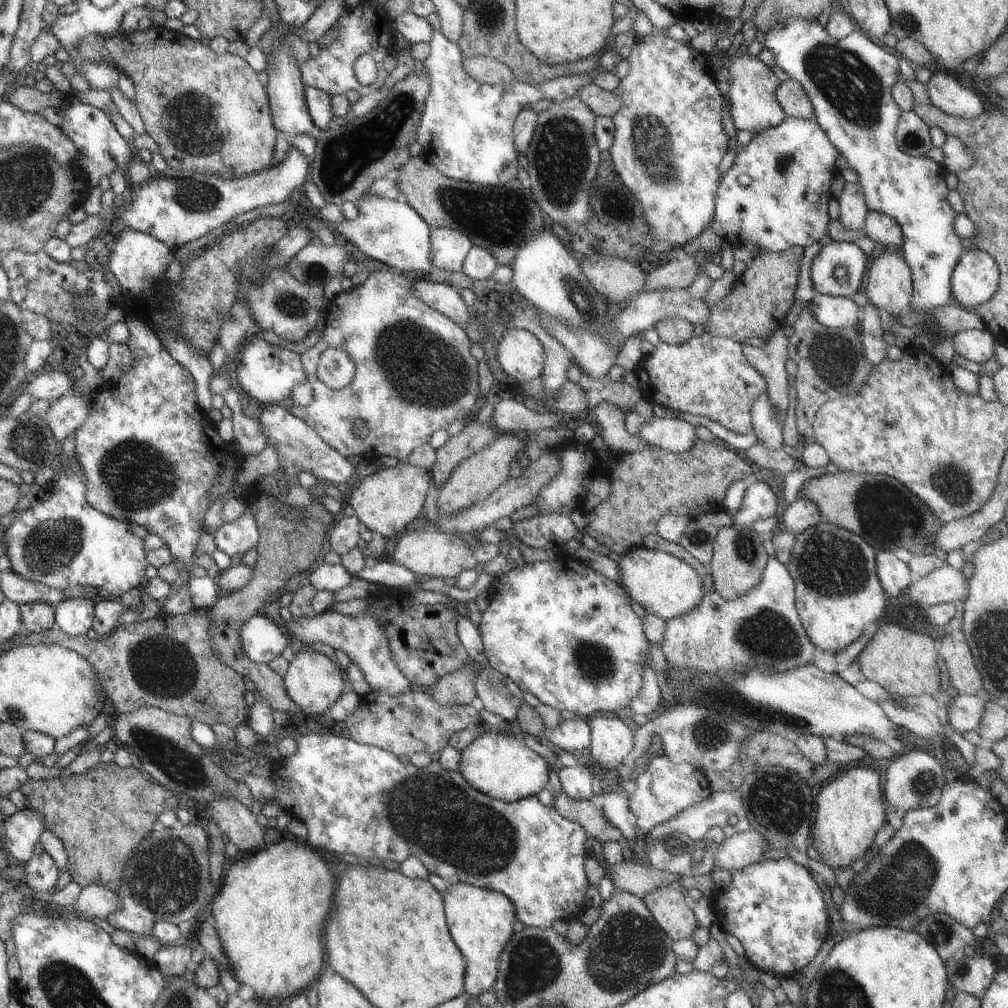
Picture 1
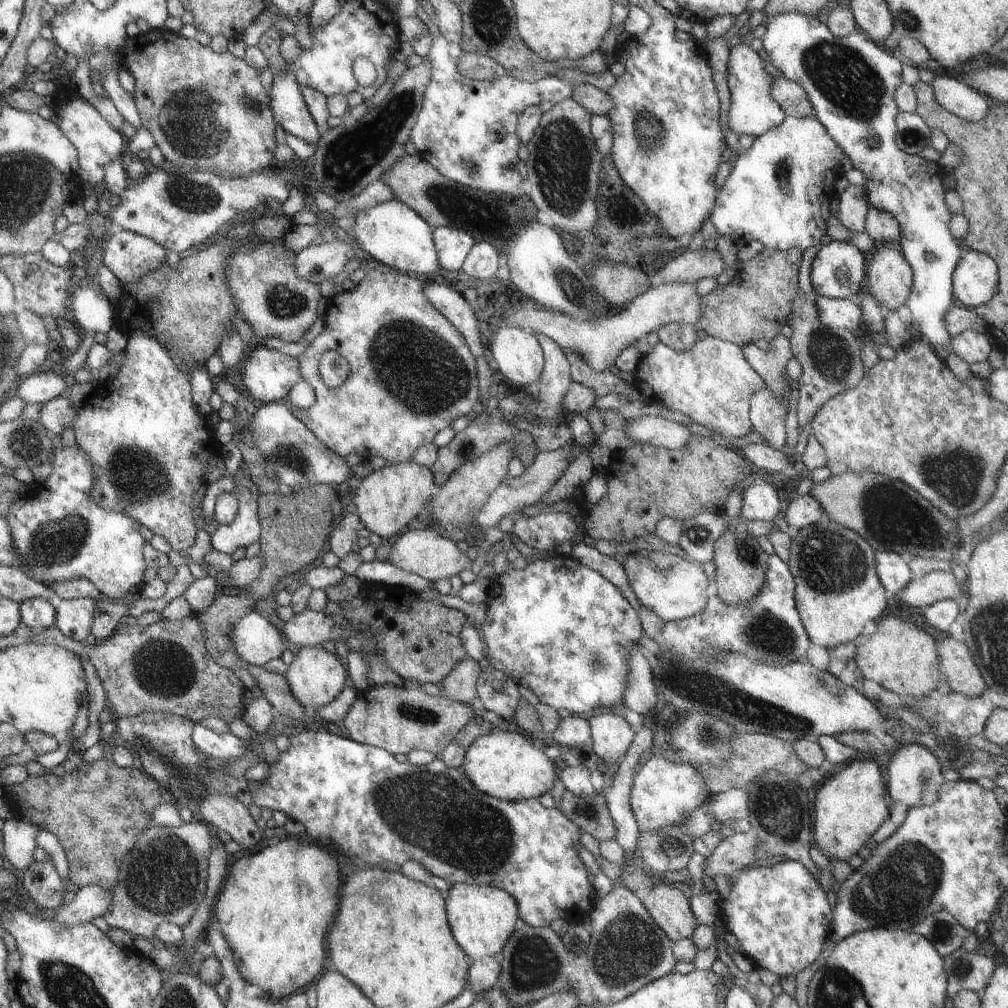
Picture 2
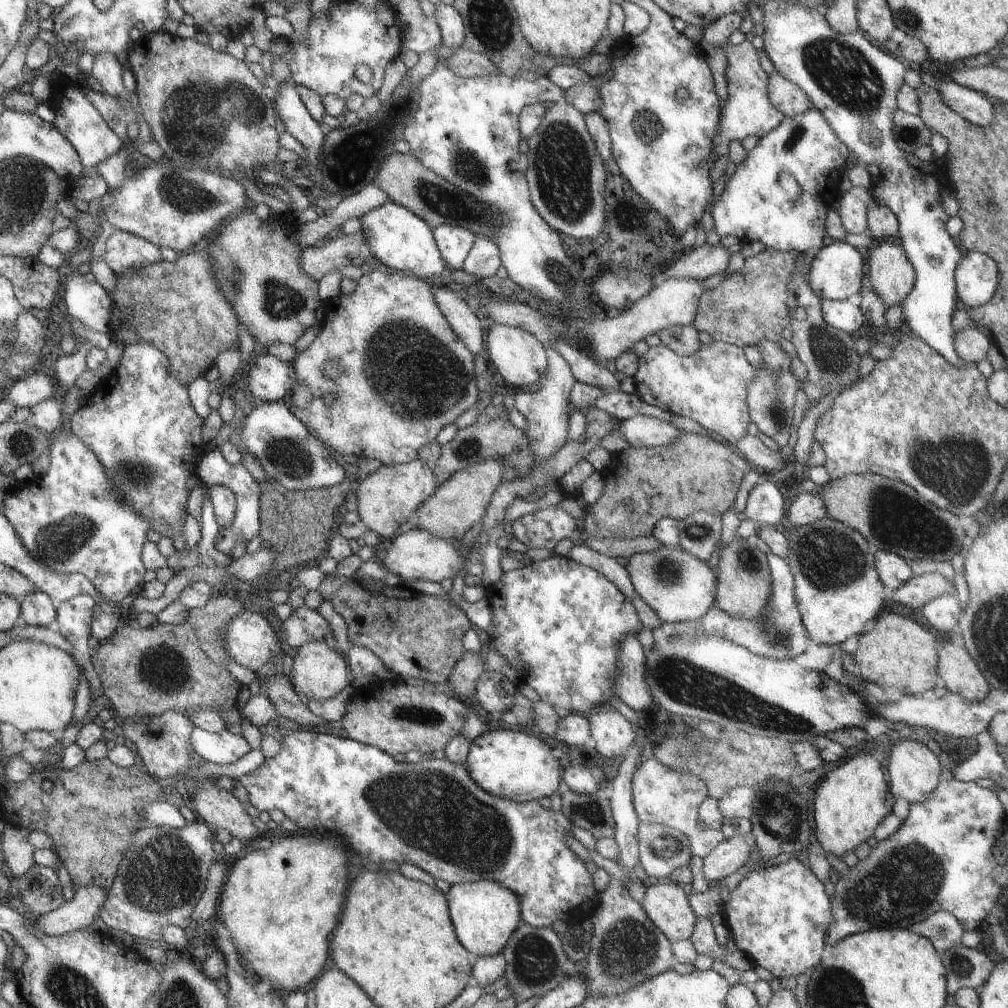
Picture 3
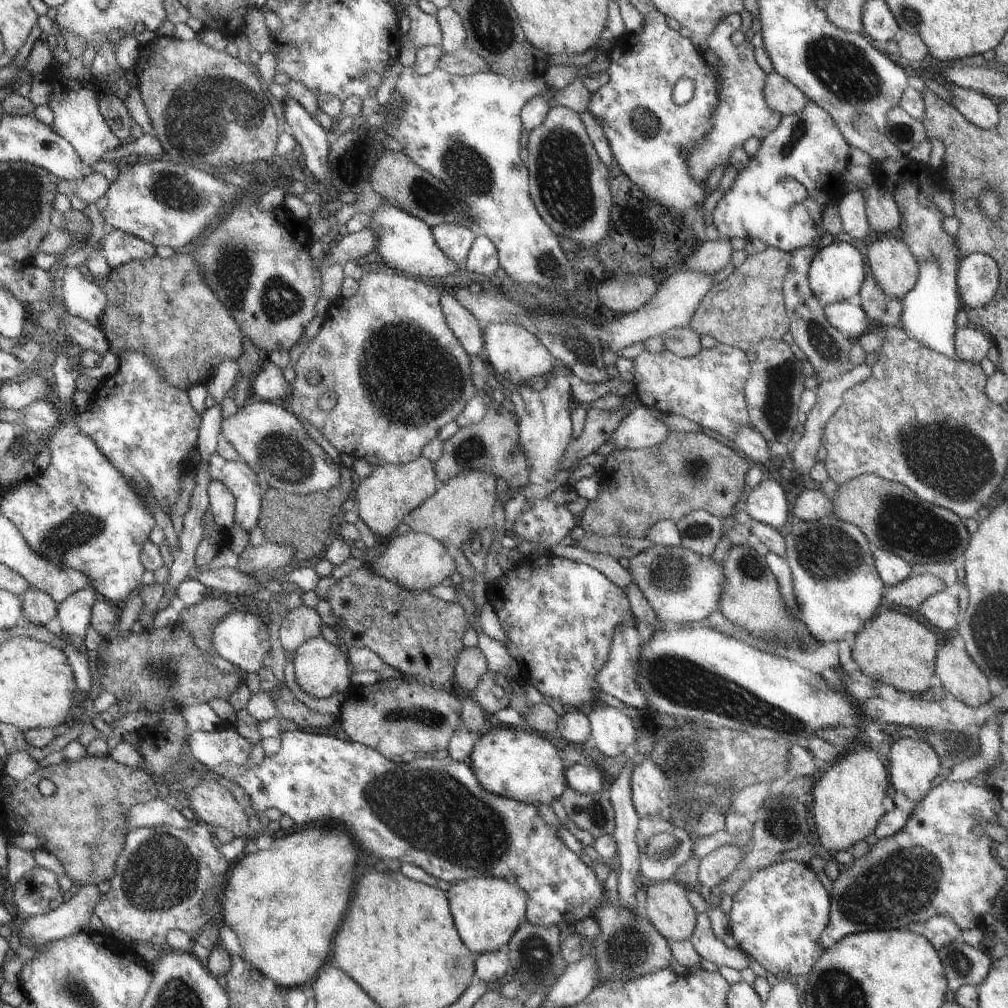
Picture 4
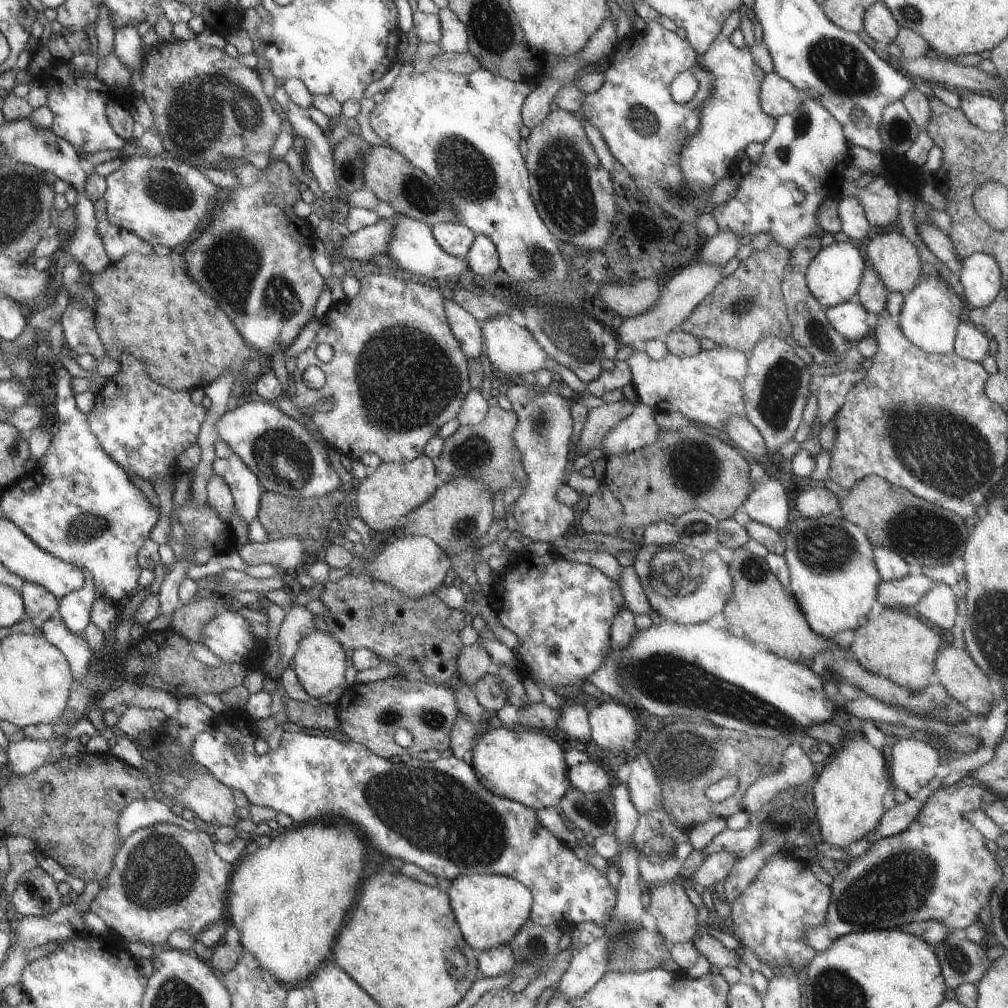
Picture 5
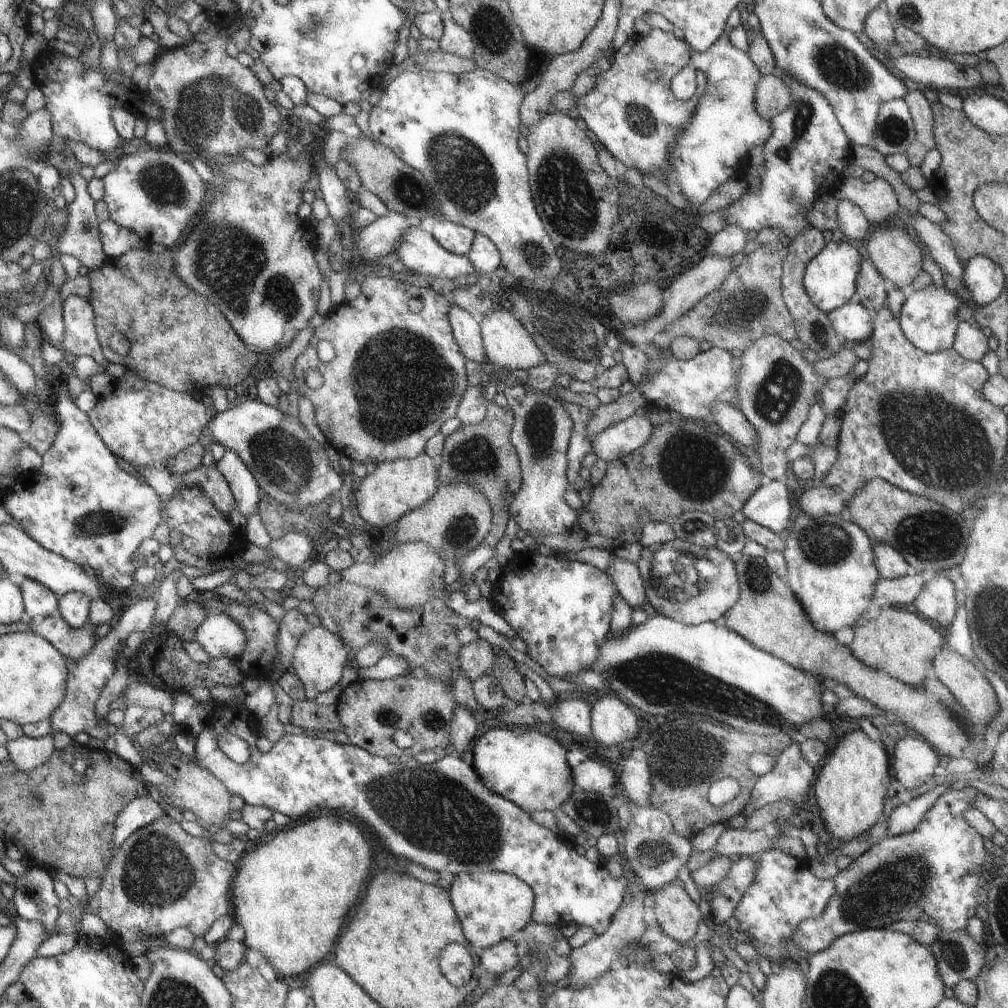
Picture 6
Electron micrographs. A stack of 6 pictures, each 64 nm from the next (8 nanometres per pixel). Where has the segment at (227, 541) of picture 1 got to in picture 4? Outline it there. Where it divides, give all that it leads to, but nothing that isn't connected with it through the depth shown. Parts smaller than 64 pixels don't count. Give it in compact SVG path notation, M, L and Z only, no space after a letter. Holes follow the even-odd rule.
M213 452L207 460L207 472L211 476L211 482L223 482L227 490L235 498L235 524L251 532L259 522L259 510L261 510L261 498L263 498L263 482L257 478L257 474L249 468L245 462L229 462L217 456Z

